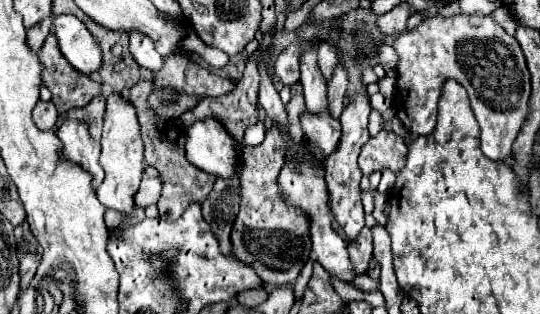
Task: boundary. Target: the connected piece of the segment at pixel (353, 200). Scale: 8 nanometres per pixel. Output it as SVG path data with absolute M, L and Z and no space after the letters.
M359 92L351 98L351 102L345 106L345 110L341 112L341 128L343 128L343 136L341 136L341 144L337 146L337 152L333 152L333 156L329 156L325 160L325 182L329 188L329 204L331 204L331 212L335 216L335 220L339 222L339 226L343 228L347 240L353 240L357 236L357 232L361 232L363 224L363 206L361 206L361 190L359 190L359 182L361 182L361 170L357 166L357 158L359 152L363 148L363 144L369 140L369 132L367 132L367 118L371 114L371 104L369 104L369 94L367 92Z

